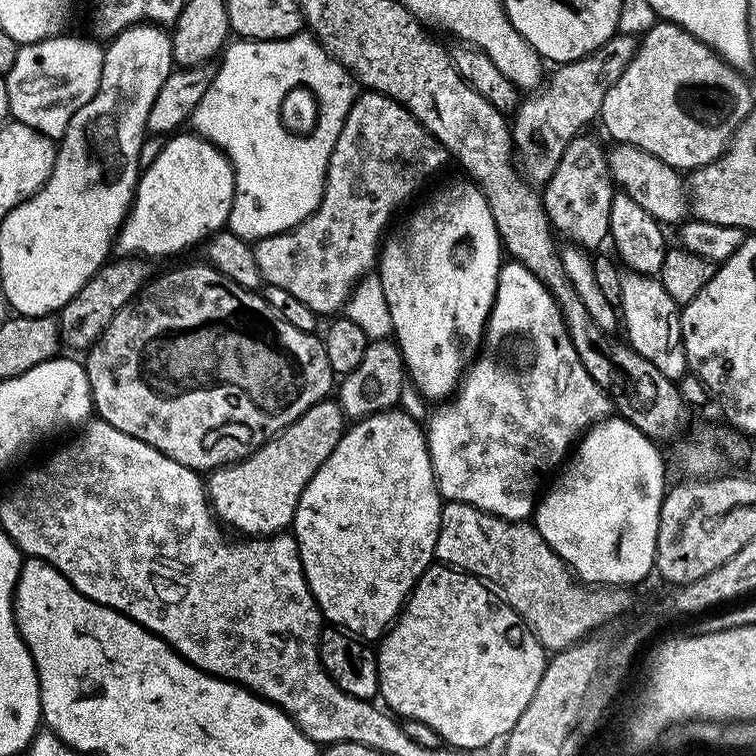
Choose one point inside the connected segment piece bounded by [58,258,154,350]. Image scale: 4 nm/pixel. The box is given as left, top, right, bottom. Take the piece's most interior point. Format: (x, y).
(82, 321)

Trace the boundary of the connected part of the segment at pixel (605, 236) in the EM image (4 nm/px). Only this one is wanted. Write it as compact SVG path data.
M579 134L569 142L553 176L542 188L544 209L553 229L561 237L569 236L573 245L585 250L596 250L592 248L609 239L613 195L614 181L608 169L605 145L586 134Z

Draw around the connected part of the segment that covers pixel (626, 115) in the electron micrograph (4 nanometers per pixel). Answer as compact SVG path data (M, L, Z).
M658 22L649 32L643 33L642 39L639 41L636 56L629 62L629 65L625 68L625 72L614 82L614 86L606 94L605 101L602 102L598 120L599 123L604 123L604 128L613 136L611 138L613 141L638 146L642 150L654 154L654 158L662 158L662 162L666 162L670 167L677 170L701 168L710 162L714 162L728 149L728 144L732 141L734 133L740 128L740 123L750 114L750 110L754 106L754 100L752 100L752 88L748 85L748 78L745 73L727 64L710 46L706 46L701 40L694 38L694 34L690 34L686 29L679 28L677 24Z

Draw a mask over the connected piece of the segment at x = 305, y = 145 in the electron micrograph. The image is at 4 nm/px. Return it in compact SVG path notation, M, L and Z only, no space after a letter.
M311 34L291 36L285 40L245 40L236 38L225 47L219 64L215 69L210 86L202 98L202 102L198 102L198 106L191 114L190 125L192 124L191 131L195 135L216 145L227 156L228 161L232 163L236 193L234 194L232 209L228 215L227 231L245 238L263 238L273 236L279 232L287 232L288 229L303 222L320 205L320 199L324 193L324 179L328 169L328 159L334 150L334 142L338 142L338 134L342 134L342 122L346 122L346 114L350 114L350 106L358 95L356 77L348 69L343 68L320 45L320 41Z

